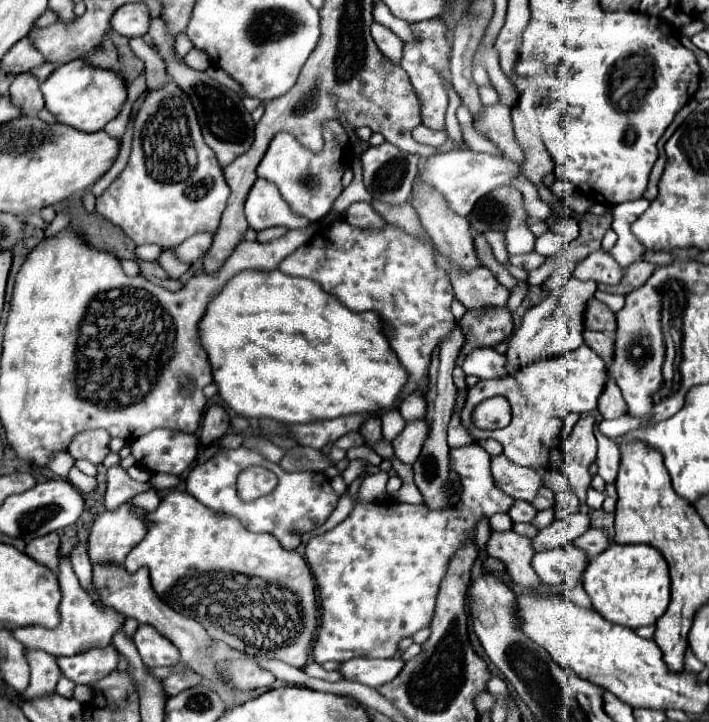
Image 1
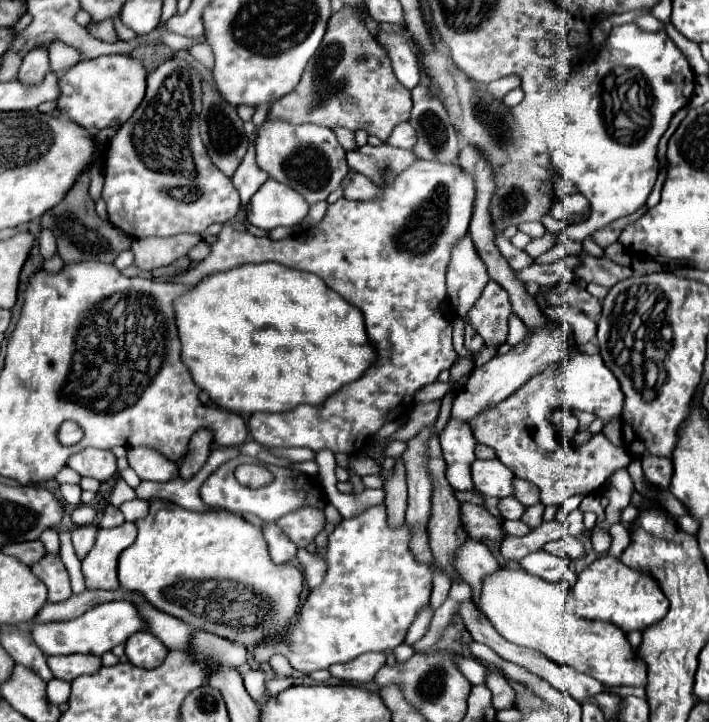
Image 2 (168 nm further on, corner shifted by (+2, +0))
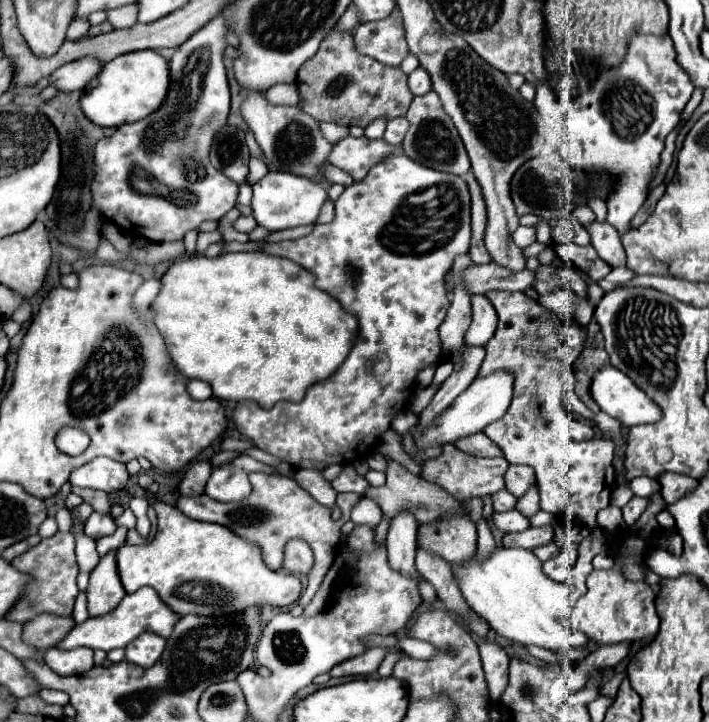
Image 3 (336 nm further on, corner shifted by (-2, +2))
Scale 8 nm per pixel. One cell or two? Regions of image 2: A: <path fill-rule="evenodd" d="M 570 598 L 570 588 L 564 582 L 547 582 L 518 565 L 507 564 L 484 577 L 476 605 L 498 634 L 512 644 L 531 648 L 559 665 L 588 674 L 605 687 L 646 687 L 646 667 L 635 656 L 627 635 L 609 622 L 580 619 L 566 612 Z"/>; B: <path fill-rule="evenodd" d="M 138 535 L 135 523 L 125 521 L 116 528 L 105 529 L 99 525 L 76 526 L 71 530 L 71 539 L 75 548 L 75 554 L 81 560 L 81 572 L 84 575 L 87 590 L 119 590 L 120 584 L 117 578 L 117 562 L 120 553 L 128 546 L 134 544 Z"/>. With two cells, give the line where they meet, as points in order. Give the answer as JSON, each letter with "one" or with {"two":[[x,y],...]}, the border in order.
{"A":"one","B":{"two":[[99,528],[94,538],[94,545],[81,560]]}}

